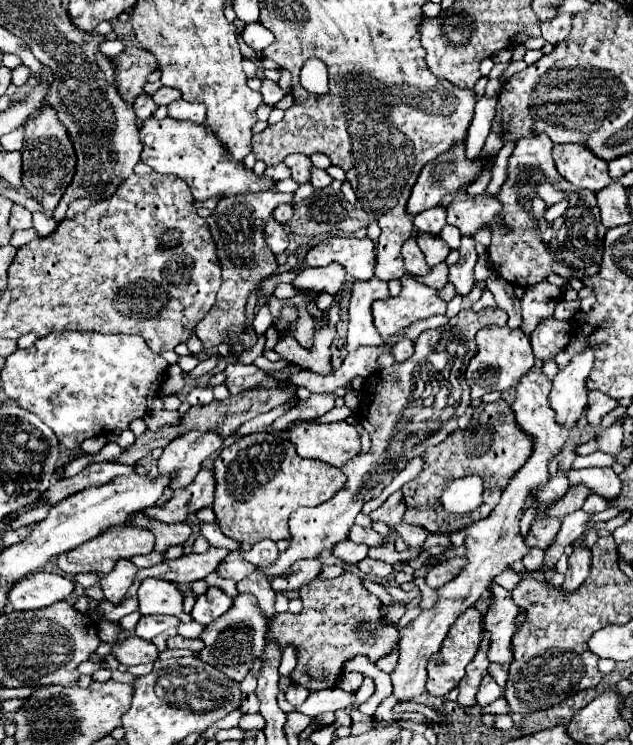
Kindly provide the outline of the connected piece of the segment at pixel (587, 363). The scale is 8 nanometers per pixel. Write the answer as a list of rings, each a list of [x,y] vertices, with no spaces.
[[[584,350],[572,358],[572,362],[562,368],[552,384],[550,406],[556,410],[558,424],[564,424],[568,430],[580,420],[586,408],[586,378],[592,370],[594,356],[592,350]]]

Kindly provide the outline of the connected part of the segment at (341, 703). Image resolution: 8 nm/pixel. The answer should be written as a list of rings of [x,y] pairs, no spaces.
[[[328,688],[328,690],[318,690],[312,692],[306,702],[302,706],[292,706],[290,702],[286,702],[284,694],[278,694],[278,706],[288,714],[288,712],[302,712],[310,718],[316,718],[324,712],[336,712],[340,708],[350,708],[354,704],[354,694],[344,692],[340,688]]]

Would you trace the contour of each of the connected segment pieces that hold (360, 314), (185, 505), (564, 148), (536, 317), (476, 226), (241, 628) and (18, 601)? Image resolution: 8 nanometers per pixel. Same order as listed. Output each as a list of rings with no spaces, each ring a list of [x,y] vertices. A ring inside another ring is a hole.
[[[372,278],[368,282],[354,282],[348,304],[348,352],[356,352],[360,346],[384,344],[372,324],[372,302],[388,296],[388,284],[382,280]]]
[[[200,470],[198,476],[186,486],[174,490],[172,500],[164,506],[152,506],[140,510],[144,516],[154,518],[164,524],[178,524],[186,522],[190,514],[196,514],[198,510],[210,506],[214,502],[214,472],[212,470]]]
[[[558,144],[552,150],[554,162],[562,178],[578,188],[588,188],[592,192],[604,190],[612,178],[608,176],[608,164],[596,158],[588,148],[580,144]]]
[[[546,280],[534,286],[528,286],[522,296],[522,332],[530,334],[540,320],[552,316],[562,292],[558,286],[548,284]]]
[[[486,194],[482,196],[456,196],[452,204],[446,208],[446,222],[456,226],[462,236],[474,236],[482,226],[490,226],[494,220],[498,222],[500,202]]]
[[[238,594],[232,602],[232,608],[220,616],[220,620],[214,620],[202,630],[200,640],[204,642],[204,648],[200,650],[200,660],[218,668],[236,682],[244,680],[250,674],[254,660],[264,652],[264,626],[266,620],[260,616],[256,598],[252,594]]]
[[[36,572],[24,576],[20,584],[14,584],[8,592],[8,604],[12,610],[38,610],[48,608],[58,600],[64,600],[72,594],[74,582],[66,580],[52,572]]]

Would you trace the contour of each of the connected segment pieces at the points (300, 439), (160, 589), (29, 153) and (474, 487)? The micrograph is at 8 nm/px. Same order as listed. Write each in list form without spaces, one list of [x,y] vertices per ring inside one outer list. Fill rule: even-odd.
[[[348,422],[288,426],[288,438],[300,458],[320,460],[342,468],[360,452],[360,436]]]
[[[148,578],[138,588],[140,614],[170,614],[184,620],[190,620],[184,612],[184,594],[182,590],[166,580]]]
[[[44,106],[42,114],[36,120],[26,122],[22,160],[24,160],[24,174],[22,174],[24,188],[32,194],[32,198],[36,198],[44,206],[44,210],[52,212],[58,206],[64,194],[64,188],[68,188],[68,184],[72,182],[76,156],[64,126],[60,124],[56,112],[52,112],[50,106]]]
[[[476,475],[452,478],[444,484],[440,504],[446,512],[466,514],[482,504],[483,491],[482,479]]]

